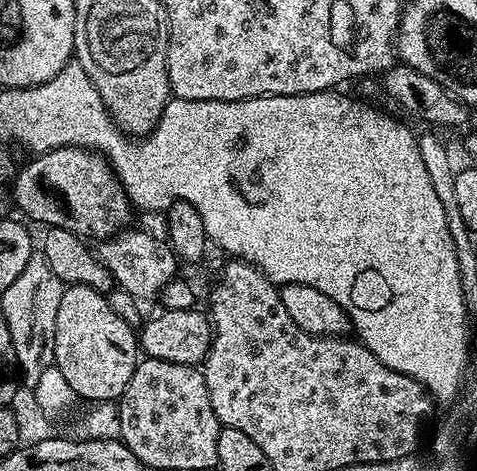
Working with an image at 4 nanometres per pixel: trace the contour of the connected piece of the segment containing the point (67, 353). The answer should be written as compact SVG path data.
M68 285L61 296L56 320L56 344L54 365L65 376L69 388L73 388L76 399L88 398L88 403L114 403L124 392L125 384L129 384L129 376L133 376L135 366L141 361L141 351L136 327L125 324L113 308L109 308L107 295L95 291L91 287Z

